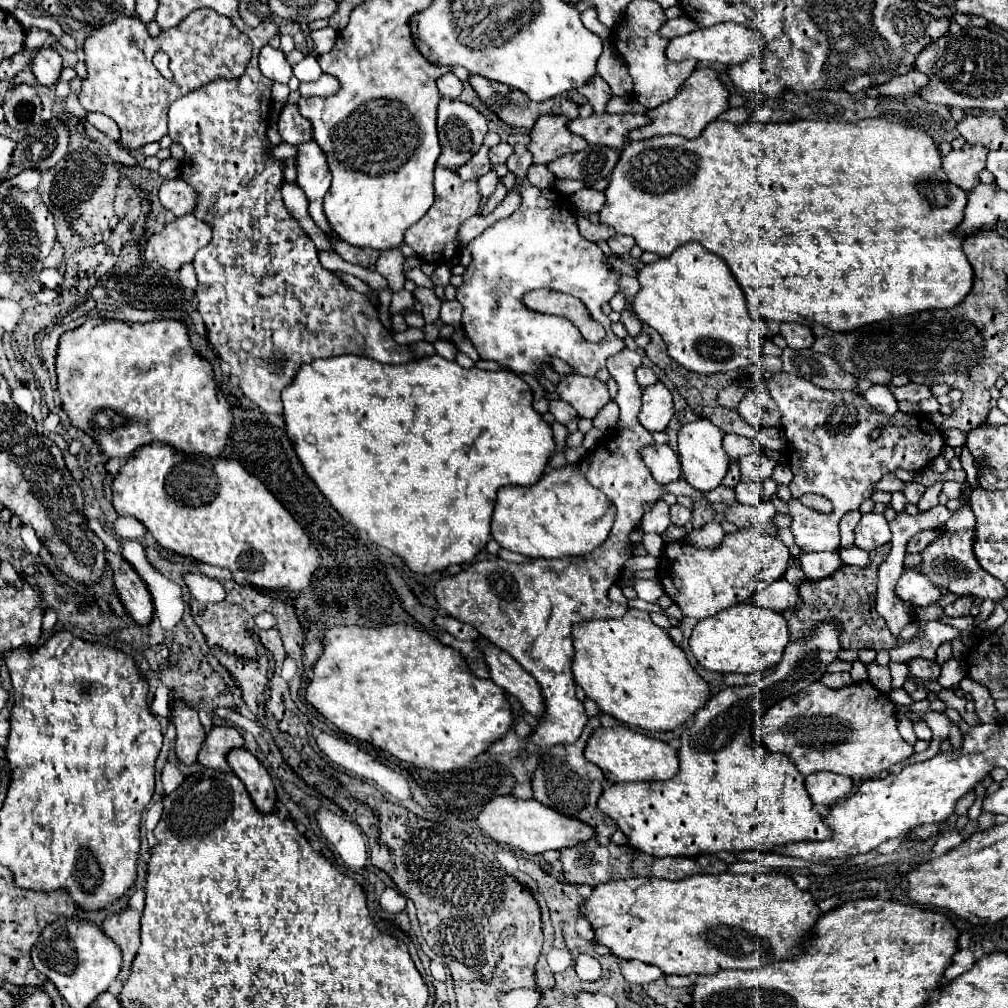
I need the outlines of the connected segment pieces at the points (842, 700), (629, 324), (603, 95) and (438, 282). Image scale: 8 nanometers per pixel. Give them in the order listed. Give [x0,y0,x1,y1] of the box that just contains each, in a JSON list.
[[753,680,913,778],[620,309,642,337],[577,74,611,114],[431,264,451,286]]

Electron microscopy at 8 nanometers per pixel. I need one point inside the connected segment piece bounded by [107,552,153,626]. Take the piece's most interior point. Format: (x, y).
(135, 597)

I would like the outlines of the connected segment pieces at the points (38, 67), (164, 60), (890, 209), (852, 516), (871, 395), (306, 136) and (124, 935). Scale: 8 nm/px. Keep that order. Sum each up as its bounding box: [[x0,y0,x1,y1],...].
[[31,48,61,86],[152,51,173,80],[599,118,973,332],[841,510,861,548],[863,384,897,416],[277,104,313,144],[103,908,141,986]]

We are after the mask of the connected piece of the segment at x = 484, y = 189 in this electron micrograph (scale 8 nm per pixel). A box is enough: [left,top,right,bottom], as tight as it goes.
[477,172,499,198]

